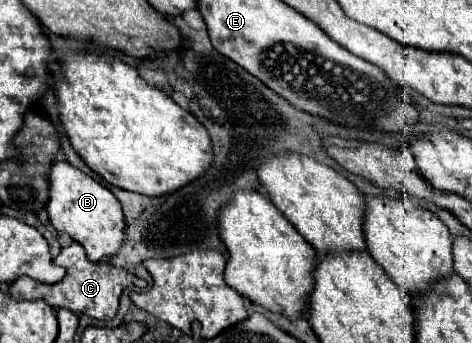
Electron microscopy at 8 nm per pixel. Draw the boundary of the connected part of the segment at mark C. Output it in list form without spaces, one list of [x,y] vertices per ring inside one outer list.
[[[73,242],[61,250],[61,254],[54,259],[56,265],[67,268],[67,276],[51,286],[51,306],[53,308],[67,308],[75,314],[87,314],[97,320],[111,320],[119,308],[121,292],[133,282],[133,274],[125,272],[123,268],[105,264],[105,262],[89,262],[81,244]]]

